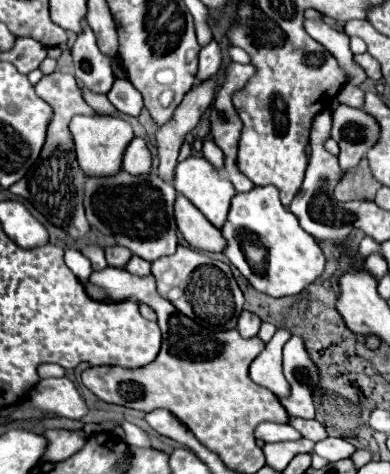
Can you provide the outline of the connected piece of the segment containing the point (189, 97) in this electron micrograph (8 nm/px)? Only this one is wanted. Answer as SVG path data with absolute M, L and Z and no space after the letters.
M206 81L204 85L194 85L176 107L172 119L156 131L156 147L158 147L158 175L164 181L172 181L176 159L186 135L198 125L202 113L210 107L214 99L216 81Z

